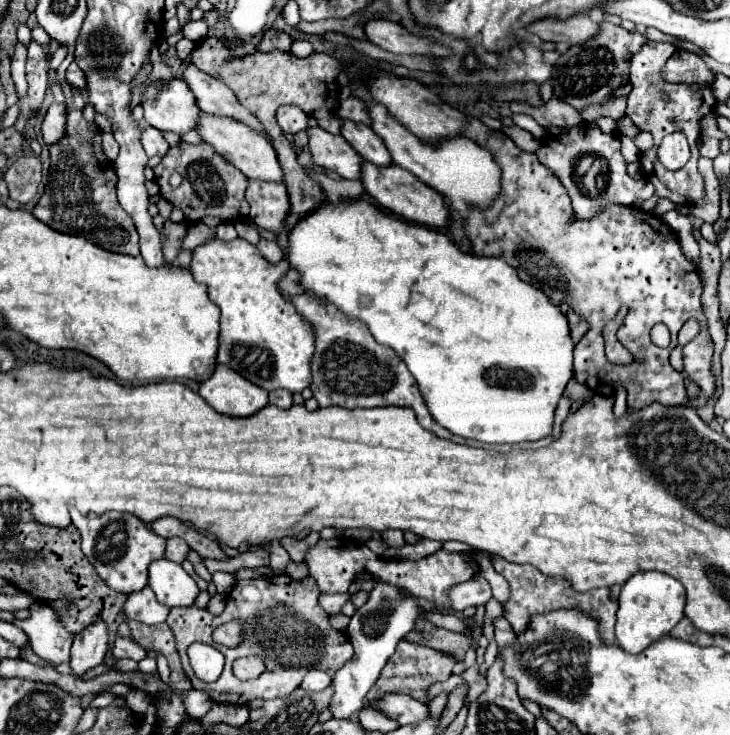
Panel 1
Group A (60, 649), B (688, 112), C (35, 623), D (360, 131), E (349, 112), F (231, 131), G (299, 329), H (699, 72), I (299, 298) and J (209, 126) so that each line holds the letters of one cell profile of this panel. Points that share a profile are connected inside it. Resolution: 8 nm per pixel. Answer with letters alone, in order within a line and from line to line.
A C
B
D
E
F J
G
H
I

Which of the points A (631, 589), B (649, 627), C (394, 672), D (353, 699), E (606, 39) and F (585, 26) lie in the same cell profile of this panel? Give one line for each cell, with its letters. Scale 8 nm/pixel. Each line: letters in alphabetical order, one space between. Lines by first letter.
A B
C
D
E
F

